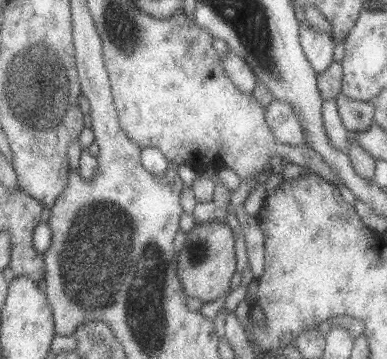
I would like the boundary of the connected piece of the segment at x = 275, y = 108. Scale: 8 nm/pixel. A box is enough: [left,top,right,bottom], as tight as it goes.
[264,100,306,146]

